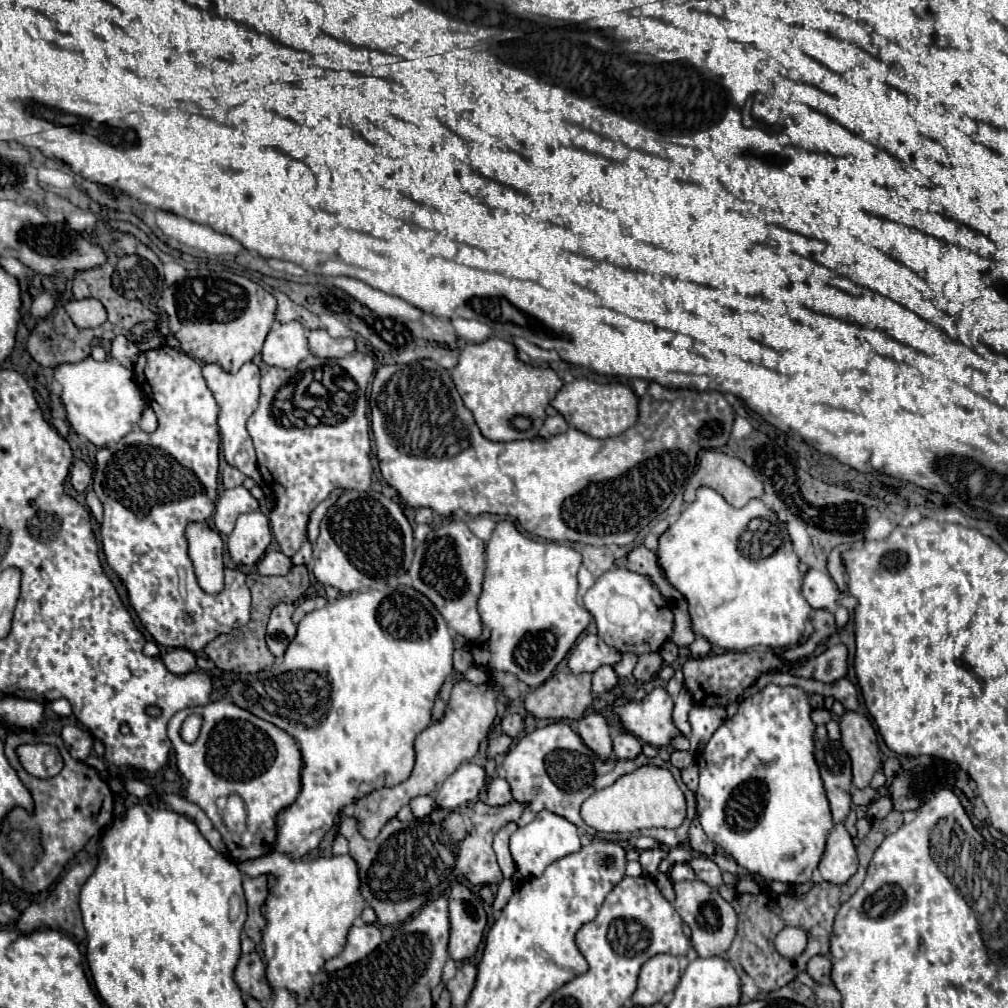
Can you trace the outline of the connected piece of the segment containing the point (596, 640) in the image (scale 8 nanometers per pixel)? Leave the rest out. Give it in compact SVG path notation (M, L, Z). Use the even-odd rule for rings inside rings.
M599 635L581 637L569 653L569 669L573 673L593 673L601 665L617 665L621 661L621 653L609 645Z

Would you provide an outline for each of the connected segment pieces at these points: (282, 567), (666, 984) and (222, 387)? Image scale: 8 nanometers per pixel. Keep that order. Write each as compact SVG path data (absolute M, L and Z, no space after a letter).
M267 551L255 565L259 575L285 575L291 569L291 559L281 551Z
M655 955L639 973L639 985L633 993L633 1003L651 1007L667 997L679 981L679 961L673 955Z
M203 363L203 377L213 391L221 413L219 413L219 429L221 429L221 445L223 455L229 465L237 467L247 477L255 479L257 485L261 485L261 475L257 471L257 459L253 451L253 443L249 439L249 433L245 429L245 423L249 415L257 409L259 403L259 367L255 363L245 363L237 373L225 371L219 363Z

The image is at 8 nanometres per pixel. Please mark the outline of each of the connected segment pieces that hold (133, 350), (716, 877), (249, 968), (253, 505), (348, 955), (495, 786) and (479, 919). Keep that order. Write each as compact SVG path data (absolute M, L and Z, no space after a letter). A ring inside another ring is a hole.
M117 335L113 339L113 345L111 345L111 355L113 359L117 359L123 367L133 367L135 361L137 361L137 355L139 355L139 349L135 347L135 343L131 343L125 335Z
M695 857L689 865L697 873L697 877L701 881L705 881L707 885L711 885L711 887L723 885L723 873L721 873L721 869L711 859L707 859L707 857Z
M255 951L249 955L241 955L235 967L235 981L243 993L249 993L259 1001L265 1001L273 995L273 989L265 977L265 963Z
M243 485L233 487L233 489L225 489L217 499L213 525L217 527L219 533L229 535L233 531L239 515L249 513L249 511L257 511L257 509L259 509L257 499Z
M361 925L361 927L351 927L347 945L341 951L341 955L333 957L329 963L325 963L325 971L333 973L341 967L347 967L349 963L357 963L357 959L363 959L381 943L381 931L375 925Z
M495 777L487 787L487 805L505 805L511 799L513 797L511 797L509 783L505 779L501 779L501 777Z
M461 883L453 885L449 893L449 923L449 955L453 961L467 961L475 955L483 939L487 915L481 899Z

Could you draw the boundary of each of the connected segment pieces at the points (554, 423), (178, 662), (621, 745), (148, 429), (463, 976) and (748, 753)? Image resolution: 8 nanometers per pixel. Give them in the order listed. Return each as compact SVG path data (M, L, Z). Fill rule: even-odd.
M553 415L553 417L547 417L547 421L545 421L545 425L541 427L541 431L539 431L539 435L543 437L543 439L547 439L547 437L551 437L551 435L557 435L557 433L563 433L563 431L567 431L569 429L569 425L567 425L567 421L563 419L563 415Z
M171 649L171 651L167 651L163 655L163 663L175 675L179 675L179 673L185 675L185 673L191 673L191 671L197 669L195 655L189 653L189 651L185 651L185 649Z
M627 731L613 735L613 757L617 761L635 759L639 753L641 753L641 741L637 737L629 735Z
M147 407L147 411L145 411L145 415L143 415L143 419L141 419L139 427L141 427L141 430L145 431L145 433L152 433L157 429L158 427L157 417L154 411L151 411L149 407Z
M463 963L459 967L457 975L447 983L453 1007L465 1007L467 1005L467 999L475 987L475 977L477 977L477 969L471 963Z
M765 685L759 693L755 693L753 697L749 697L747 701L743 701L739 705L739 711L725 719L725 723L713 733L713 737L709 739L709 743L705 745L701 757L699 757L699 789L697 789L697 813L701 819L701 825L705 829L705 833L709 835L709 839L713 839L717 845L721 845L741 867L745 867L749 873L759 873L765 881L783 881L789 885L801 885L805 881L811 879L813 869L817 867L819 859L821 859L821 851L825 849L825 839L833 827L831 821L831 811L829 811L829 801L825 797L825 789L823 789L823 781L819 775L819 767L815 763L815 723L811 721L811 711L813 707L809 705L809 695L793 685L787 687L779 687L779 685Z

